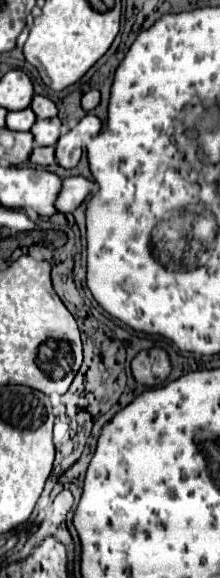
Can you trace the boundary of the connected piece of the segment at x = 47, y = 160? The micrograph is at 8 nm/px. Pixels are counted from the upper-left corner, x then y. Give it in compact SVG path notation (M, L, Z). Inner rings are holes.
M54 146L34 148L34 152L30 156L30 162L36 164L36 166L50 166L50 164L54 164Z

